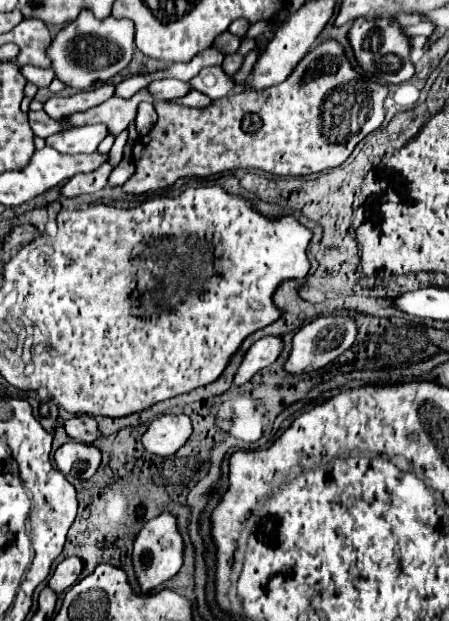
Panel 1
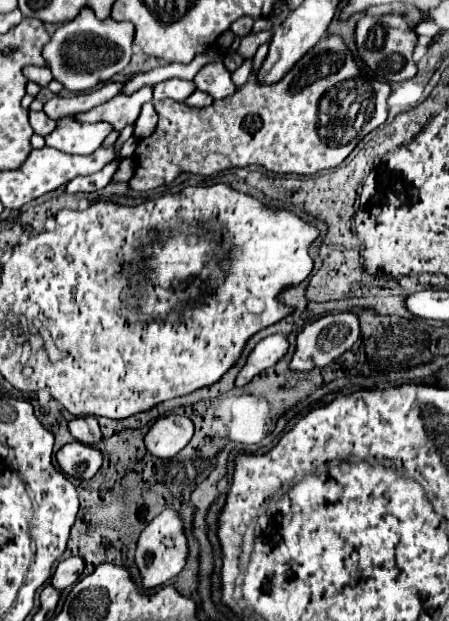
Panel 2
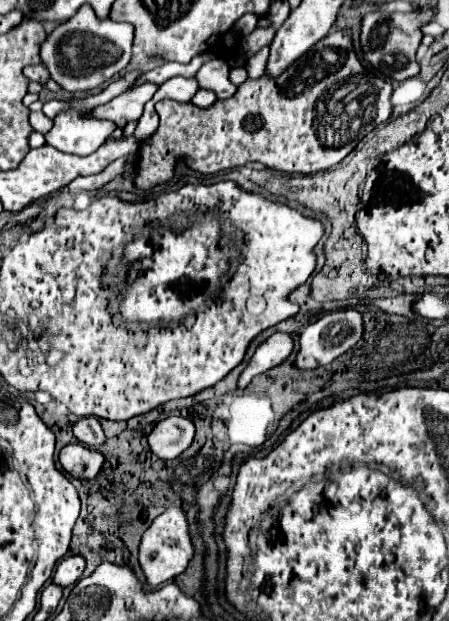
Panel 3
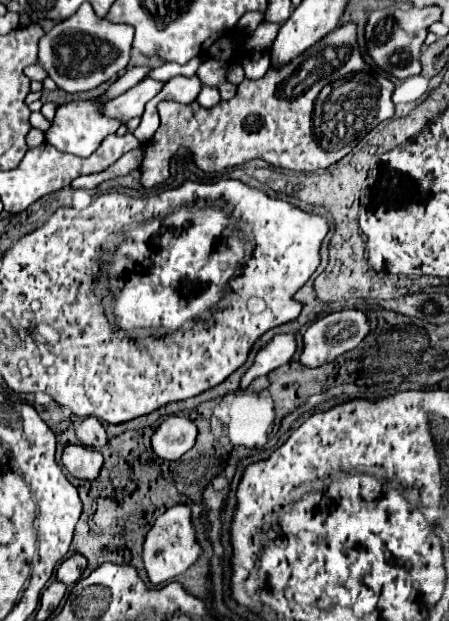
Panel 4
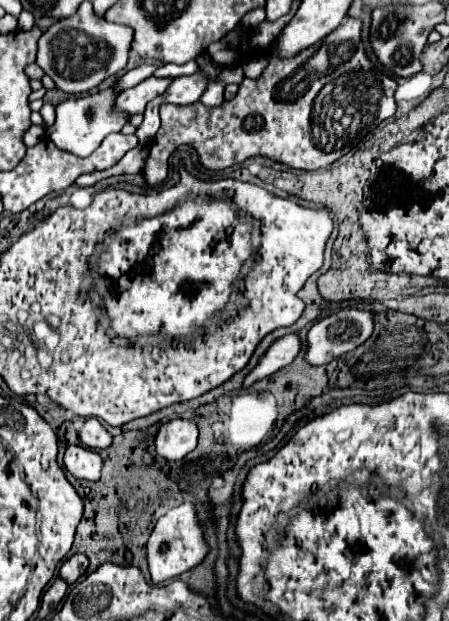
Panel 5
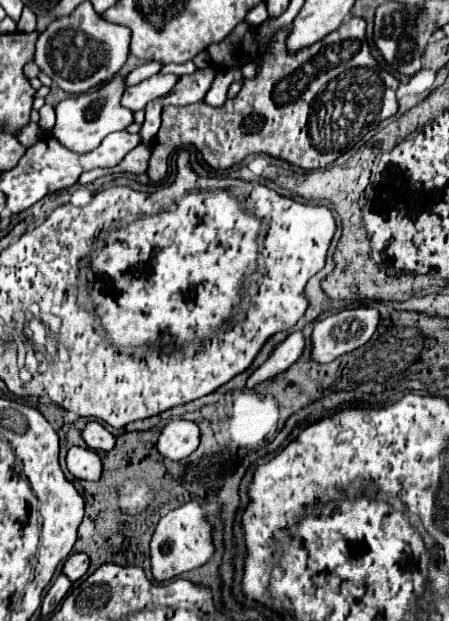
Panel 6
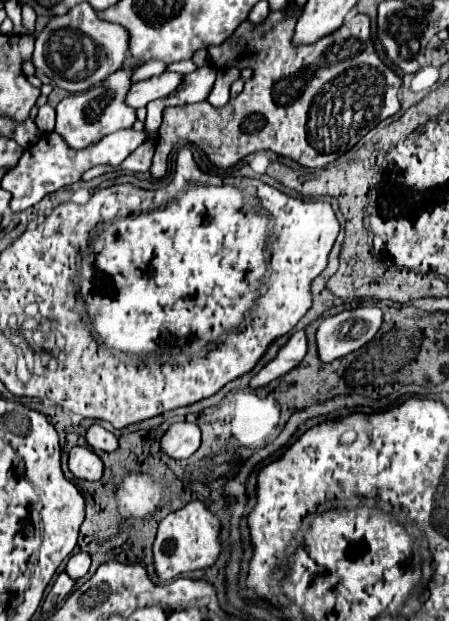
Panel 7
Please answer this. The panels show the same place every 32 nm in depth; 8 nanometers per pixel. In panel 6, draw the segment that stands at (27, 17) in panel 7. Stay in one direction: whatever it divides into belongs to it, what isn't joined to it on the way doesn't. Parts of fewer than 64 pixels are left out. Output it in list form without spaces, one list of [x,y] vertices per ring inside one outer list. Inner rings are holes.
[[[26,6],[22,10],[20,20],[17,24],[17,29],[20,32],[33,32],[36,29],[36,16]]]

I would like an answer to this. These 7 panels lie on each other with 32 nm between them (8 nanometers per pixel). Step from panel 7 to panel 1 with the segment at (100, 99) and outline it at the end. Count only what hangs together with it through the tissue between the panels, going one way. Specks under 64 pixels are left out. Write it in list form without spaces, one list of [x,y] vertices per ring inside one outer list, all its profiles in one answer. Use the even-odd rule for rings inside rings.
[[[94,124],[88,128],[74,128],[72,132],[62,132],[60,136],[46,138],[46,146],[56,148],[60,154],[92,154],[98,144],[106,138],[108,130],[104,124]]]

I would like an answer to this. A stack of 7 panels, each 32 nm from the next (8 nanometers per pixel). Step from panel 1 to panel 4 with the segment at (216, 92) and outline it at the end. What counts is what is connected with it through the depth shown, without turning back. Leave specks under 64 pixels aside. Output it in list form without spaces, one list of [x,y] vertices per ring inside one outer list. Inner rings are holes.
[[[206,60],[200,68],[198,68],[198,78],[202,82],[202,86],[212,86],[220,92],[222,100],[229,100],[234,97],[237,92],[237,87],[226,80],[226,70],[228,64],[220,62],[220,60]]]

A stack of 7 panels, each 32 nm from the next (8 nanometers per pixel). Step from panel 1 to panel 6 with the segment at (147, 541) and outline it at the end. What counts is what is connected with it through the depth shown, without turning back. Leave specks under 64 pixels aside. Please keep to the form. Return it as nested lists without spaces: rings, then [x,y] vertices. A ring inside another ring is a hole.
[[[186,502],[174,510],[170,510],[164,518],[160,518],[152,540],[150,540],[150,566],[156,582],[166,582],[182,572],[194,570],[206,564],[214,552],[210,540],[210,524],[204,520],[204,512],[196,502]]]

